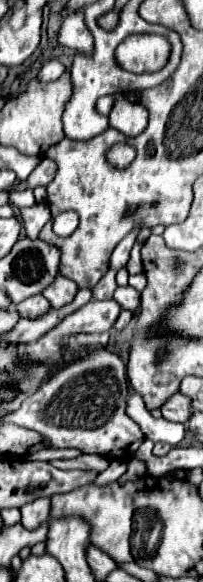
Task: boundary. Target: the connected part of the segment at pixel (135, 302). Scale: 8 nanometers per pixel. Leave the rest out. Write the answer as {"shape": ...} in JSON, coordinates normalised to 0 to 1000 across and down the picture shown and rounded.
{"shape":[[[581,493],[562,503],[562,514],[591,521],[601,531],[631,531],[650,538],[690,534],[690,503],[650,493]]]}

